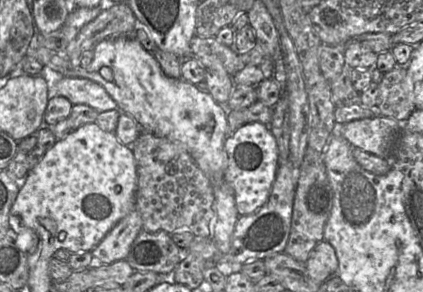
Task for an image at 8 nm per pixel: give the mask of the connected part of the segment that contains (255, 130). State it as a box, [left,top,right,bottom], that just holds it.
[224,122,278,216]

